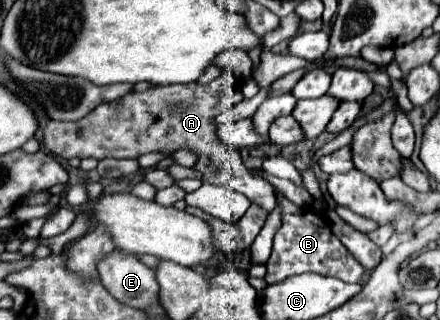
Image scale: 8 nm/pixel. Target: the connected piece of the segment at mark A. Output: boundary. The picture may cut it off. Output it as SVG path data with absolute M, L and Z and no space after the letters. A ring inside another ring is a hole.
M222 69L222 77L214 79L208 85L186 83L186 85L156 85L144 93L128 93L126 97L102 103L92 113L78 121L48 121L44 129L44 147L52 155L60 155L64 159L72 157L94 157L94 159L138 159L144 153L164 151L172 153L180 147L188 147L198 153L198 163L193 167L204 175L206 183L226 185L250 201L258 203L266 211L274 209L276 195L270 183L264 179L252 177L250 169L244 167L236 149L228 149L228 145L216 133L214 117L226 109L226 105L236 105L244 98L241 80L235 79L230 69ZM90 153L136 153L136 155L90 155Z

